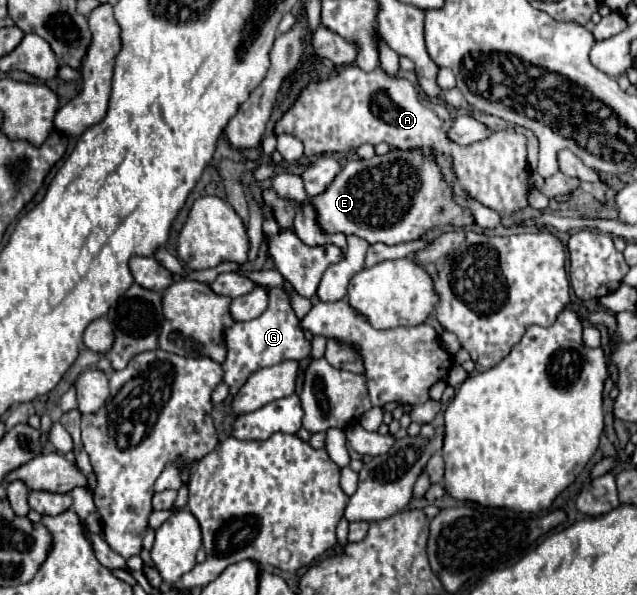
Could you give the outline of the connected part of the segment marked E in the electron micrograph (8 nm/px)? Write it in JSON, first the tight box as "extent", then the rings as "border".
{"extent":[310,149,472,245],"border":[[[392,149],[386,155],[374,155],[370,161],[358,159],[350,161],[332,181],[332,185],[318,197],[310,199],[316,207],[318,213],[318,223],[326,233],[344,233],[344,235],[358,235],[366,239],[370,245],[372,243],[386,243],[386,245],[396,245],[396,243],[408,243],[416,241],[422,233],[434,227],[442,225],[456,225],[456,227],[466,227],[472,225],[472,217],[468,211],[458,207],[452,201],[452,191],[442,179],[440,167],[430,161],[428,157],[422,155],[420,149],[410,149],[410,151],[400,151]]]}

